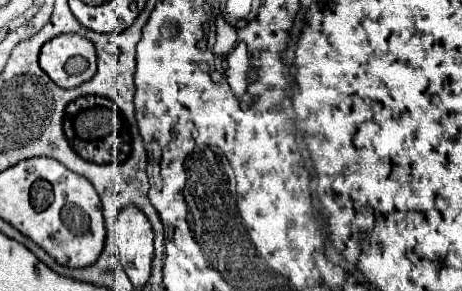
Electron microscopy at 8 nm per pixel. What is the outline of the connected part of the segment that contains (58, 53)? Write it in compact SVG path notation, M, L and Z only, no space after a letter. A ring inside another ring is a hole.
M75 33L57 35L41 47L39 65L59 87L63 89L79 87L81 83L89 81L97 71L95 45L89 39L75 35ZM73 55L83 55L87 59L87 71L81 71L79 75L69 75L67 59Z

